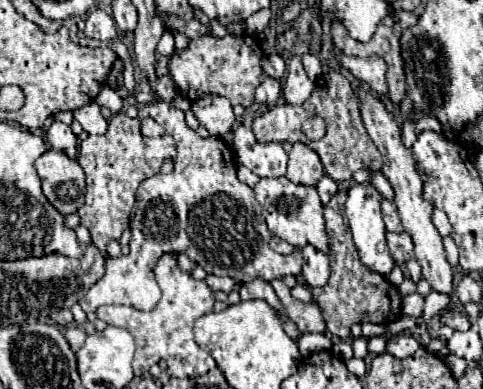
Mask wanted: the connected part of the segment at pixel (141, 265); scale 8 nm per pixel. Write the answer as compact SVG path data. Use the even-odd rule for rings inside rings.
M168 102L144 104L140 112L140 118L154 118L176 140L176 164L170 174L156 174L140 184L134 218L130 222L130 254L106 258L106 274L78 302L82 310L96 312L96 308L104 304L124 304L142 312L152 310L160 300L152 264L164 252L186 252L194 262L198 262L202 256L202 268L208 274L230 276L238 284L246 284L254 278L272 280L272 276L284 278L290 274L302 274L300 250L294 250L288 256L272 252L268 246L268 228L264 242L262 208L256 202L254 190L236 178L236 160L232 148L222 138L198 136L198 132L186 126L184 112Z

